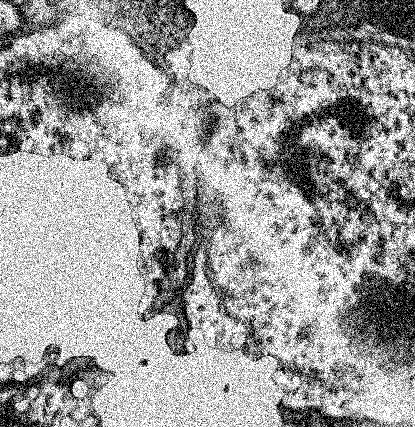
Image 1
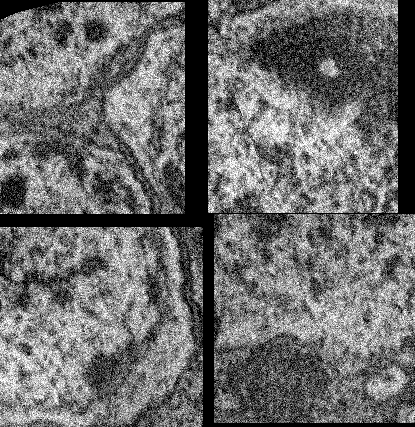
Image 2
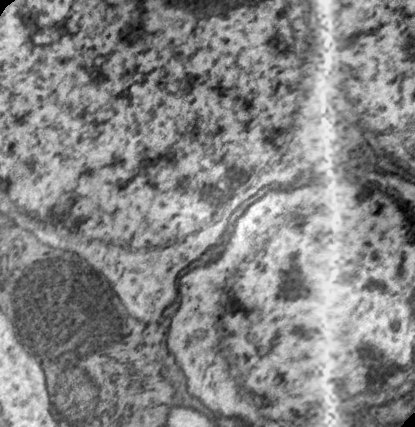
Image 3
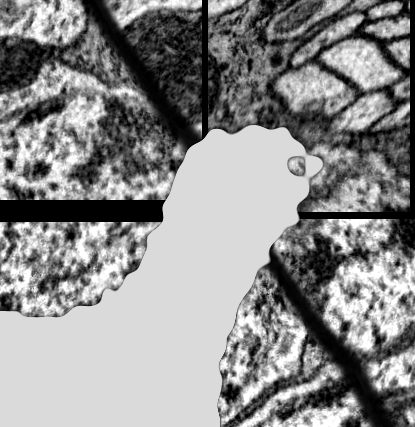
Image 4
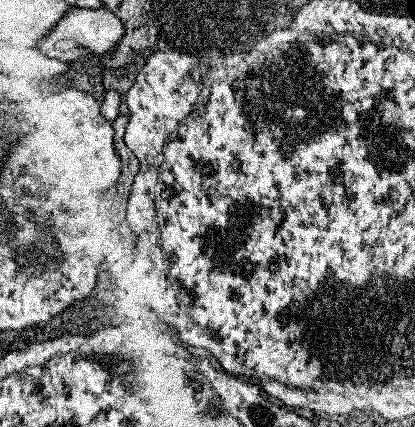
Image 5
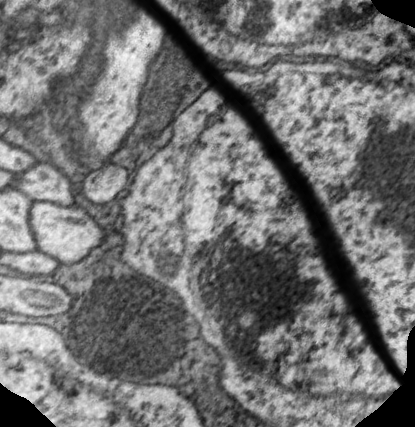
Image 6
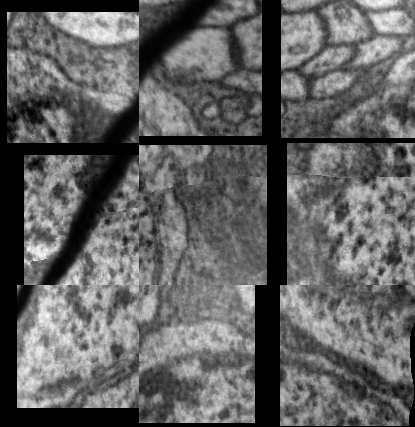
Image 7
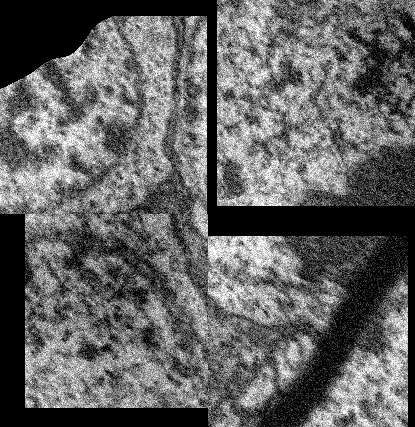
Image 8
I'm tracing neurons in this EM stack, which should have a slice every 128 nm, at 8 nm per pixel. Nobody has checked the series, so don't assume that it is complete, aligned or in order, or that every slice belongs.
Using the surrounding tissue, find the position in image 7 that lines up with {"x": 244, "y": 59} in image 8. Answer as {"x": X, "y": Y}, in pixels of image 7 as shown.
{"x": 77, "y": 317}

